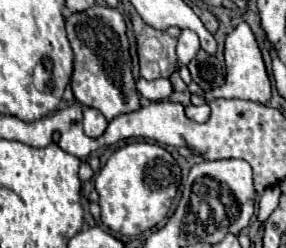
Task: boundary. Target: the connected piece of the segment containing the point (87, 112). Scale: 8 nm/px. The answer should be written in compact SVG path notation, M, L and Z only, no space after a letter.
M84 108L84 134L90 138L98 138L100 134L104 134L108 126L108 120L102 116L102 112L98 112L96 108Z

